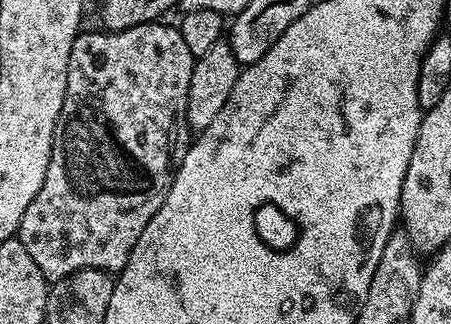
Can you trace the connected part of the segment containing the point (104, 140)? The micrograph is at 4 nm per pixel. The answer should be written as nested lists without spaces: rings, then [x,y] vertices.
[[[158,20],[148,21],[144,25],[135,25],[129,29],[99,31],[100,33],[84,31],[74,39],[74,47],[70,47],[70,63],[66,71],[66,95],[62,103],[62,111],[58,115],[50,167],[46,167],[46,179],[42,179],[42,187],[38,187],[38,195],[30,199],[30,207],[26,207],[26,215],[22,215],[22,223],[18,230],[18,239],[22,247],[26,247],[30,259],[38,263],[38,271],[42,271],[42,275],[48,278],[49,282],[58,282],[63,277],[68,277],[83,269],[102,269],[106,273],[119,274],[130,259],[130,251],[134,251],[134,243],[138,243],[138,235],[146,231],[146,223],[154,219],[154,215],[162,207],[170,191],[176,169],[190,144],[186,99],[190,95],[190,75],[194,58],[190,47],[186,47],[179,28],[175,24],[164,24],[163,20]]]

